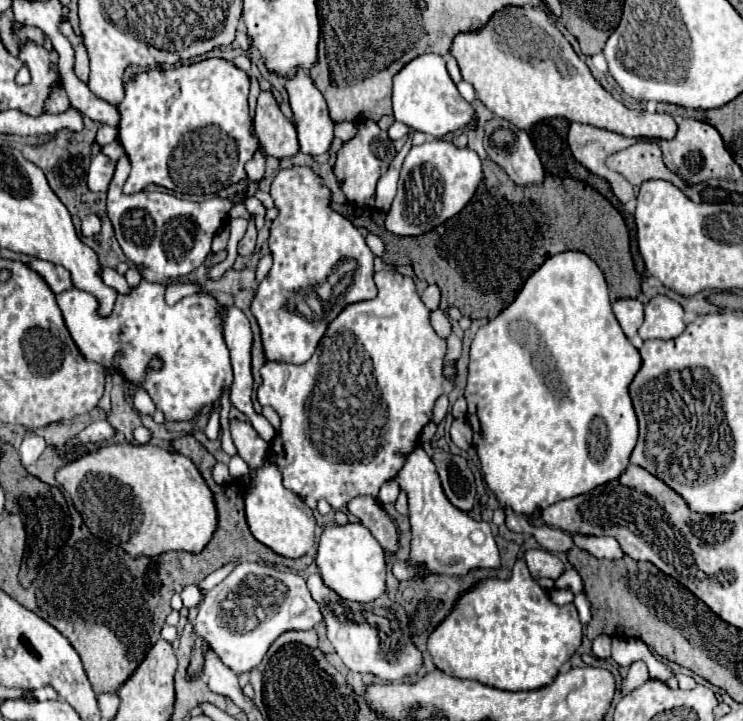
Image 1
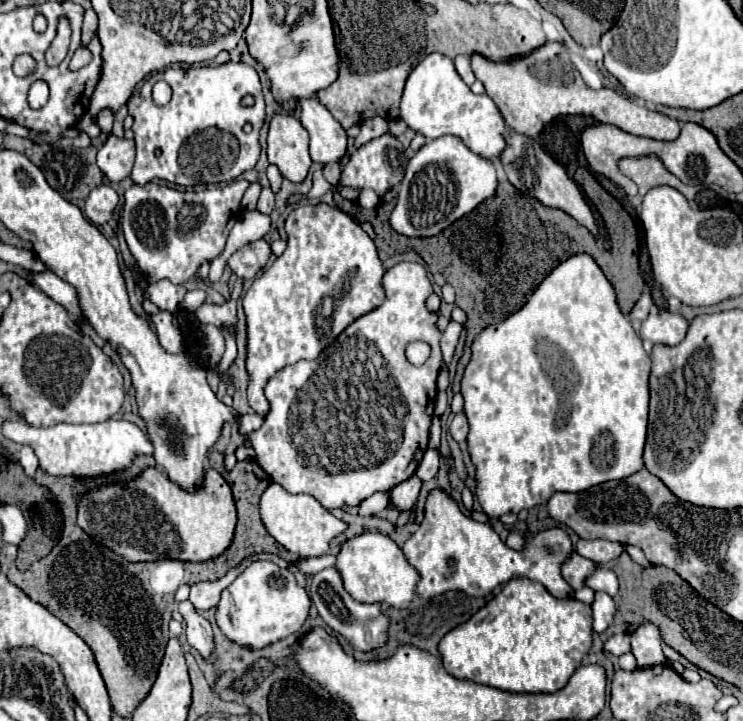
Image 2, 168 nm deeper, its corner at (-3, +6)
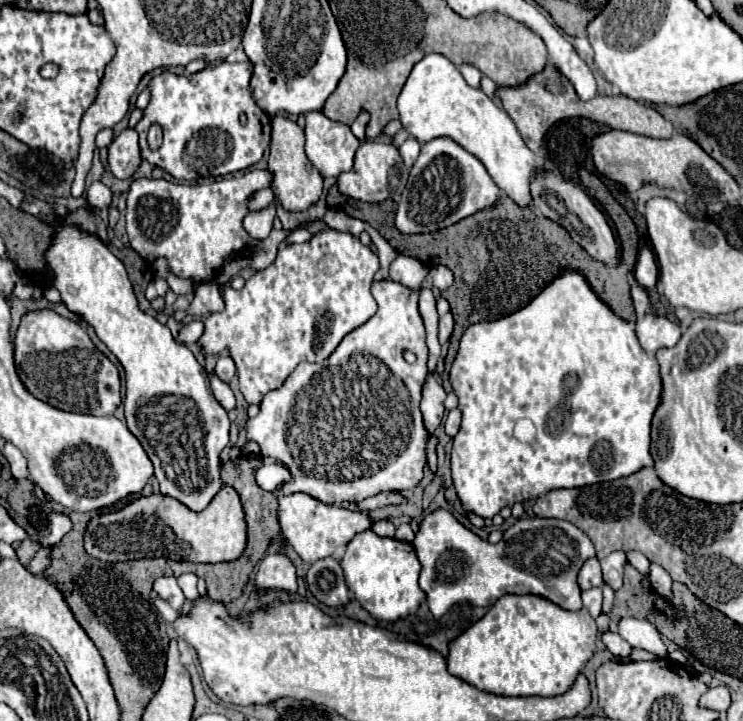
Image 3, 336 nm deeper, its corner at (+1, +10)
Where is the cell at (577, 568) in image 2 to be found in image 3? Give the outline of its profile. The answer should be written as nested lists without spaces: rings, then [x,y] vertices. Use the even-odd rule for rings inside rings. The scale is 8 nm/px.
[[[590,557],[584,561],[582,569],[578,571],[578,587],[580,589],[590,589],[590,587],[600,587],[602,581],[602,571],[600,571],[600,563],[596,557]]]

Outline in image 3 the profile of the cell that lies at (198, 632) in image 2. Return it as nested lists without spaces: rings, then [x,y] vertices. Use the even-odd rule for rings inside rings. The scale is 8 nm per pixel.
[[[160,577],[160,579],[156,579],[154,591],[156,591],[162,599],[170,601],[170,605],[184,605],[184,601],[186,601],[186,597],[184,597],[184,593],[182,593],[182,589],[178,587],[178,583],[176,583],[174,577]]]

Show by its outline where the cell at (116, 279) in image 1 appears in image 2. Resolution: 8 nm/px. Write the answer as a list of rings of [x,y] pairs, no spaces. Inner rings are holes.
[[[161,311],[157,314],[151,315],[152,321],[156,326],[156,334],[162,347],[170,353],[182,353],[185,350],[184,335],[179,327],[172,325],[172,315],[170,313]]]

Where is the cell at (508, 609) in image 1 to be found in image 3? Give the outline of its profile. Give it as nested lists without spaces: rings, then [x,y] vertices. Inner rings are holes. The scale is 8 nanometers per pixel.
[[[502,595],[490,609],[488,613],[476,621],[462,637],[456,637],[450,641],[448,649],[448,671],[494,695],[504,695],[504,697],[518,697],[518,695],[540,695],[540,697],[554,697],[566,693],[584,663],[594,655],[596,649],[596,639],[598,639],[598,627],[592,615],[588,613],[586,607],[578,611],[566,611],[560,605],[554,605],[546,597],[540,595]]]

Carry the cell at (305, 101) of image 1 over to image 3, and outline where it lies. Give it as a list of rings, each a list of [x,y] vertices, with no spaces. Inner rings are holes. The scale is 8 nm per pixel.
[[[322,111],[306,113],[306,155],[324,177],[338,177],[352,167],[360,141],[348,125],[330,121]]]

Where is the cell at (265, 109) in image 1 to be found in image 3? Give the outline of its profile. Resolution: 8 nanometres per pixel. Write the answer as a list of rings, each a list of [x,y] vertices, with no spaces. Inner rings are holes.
[[[282,115],[272,117],[268,171],[272,173],[272,191],[276,193],[278,201],[286,211],[302,211],[308,209],[314,201],[318,201],[322,193],[322,177],[304,153],[304,129]]]

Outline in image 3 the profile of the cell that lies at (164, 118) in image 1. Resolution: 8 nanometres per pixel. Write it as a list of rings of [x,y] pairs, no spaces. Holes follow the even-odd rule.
[[[222,61],[212,67],[206,67],[192,75],[176,75],[164,71],[150,81],[150,103],[144,109],[144,117],[136,125],[136,133],[140,135],[140,149],[142,159],[160,167],[162,171],[170,173],[174,179],[200,179],[200,177],[220,177],[240,169],[246,169],[262,159],[264,149],[270,143],[270,117],[258,109],[250,93],[250,77],[252,77],[252,63],[230,63]],[[246,113],[248,123],[240,125],[238,117]],[[152,123],[158,123],[164,131],[164,143],[160,149],[150,151],[146,143],[146,133]]]

